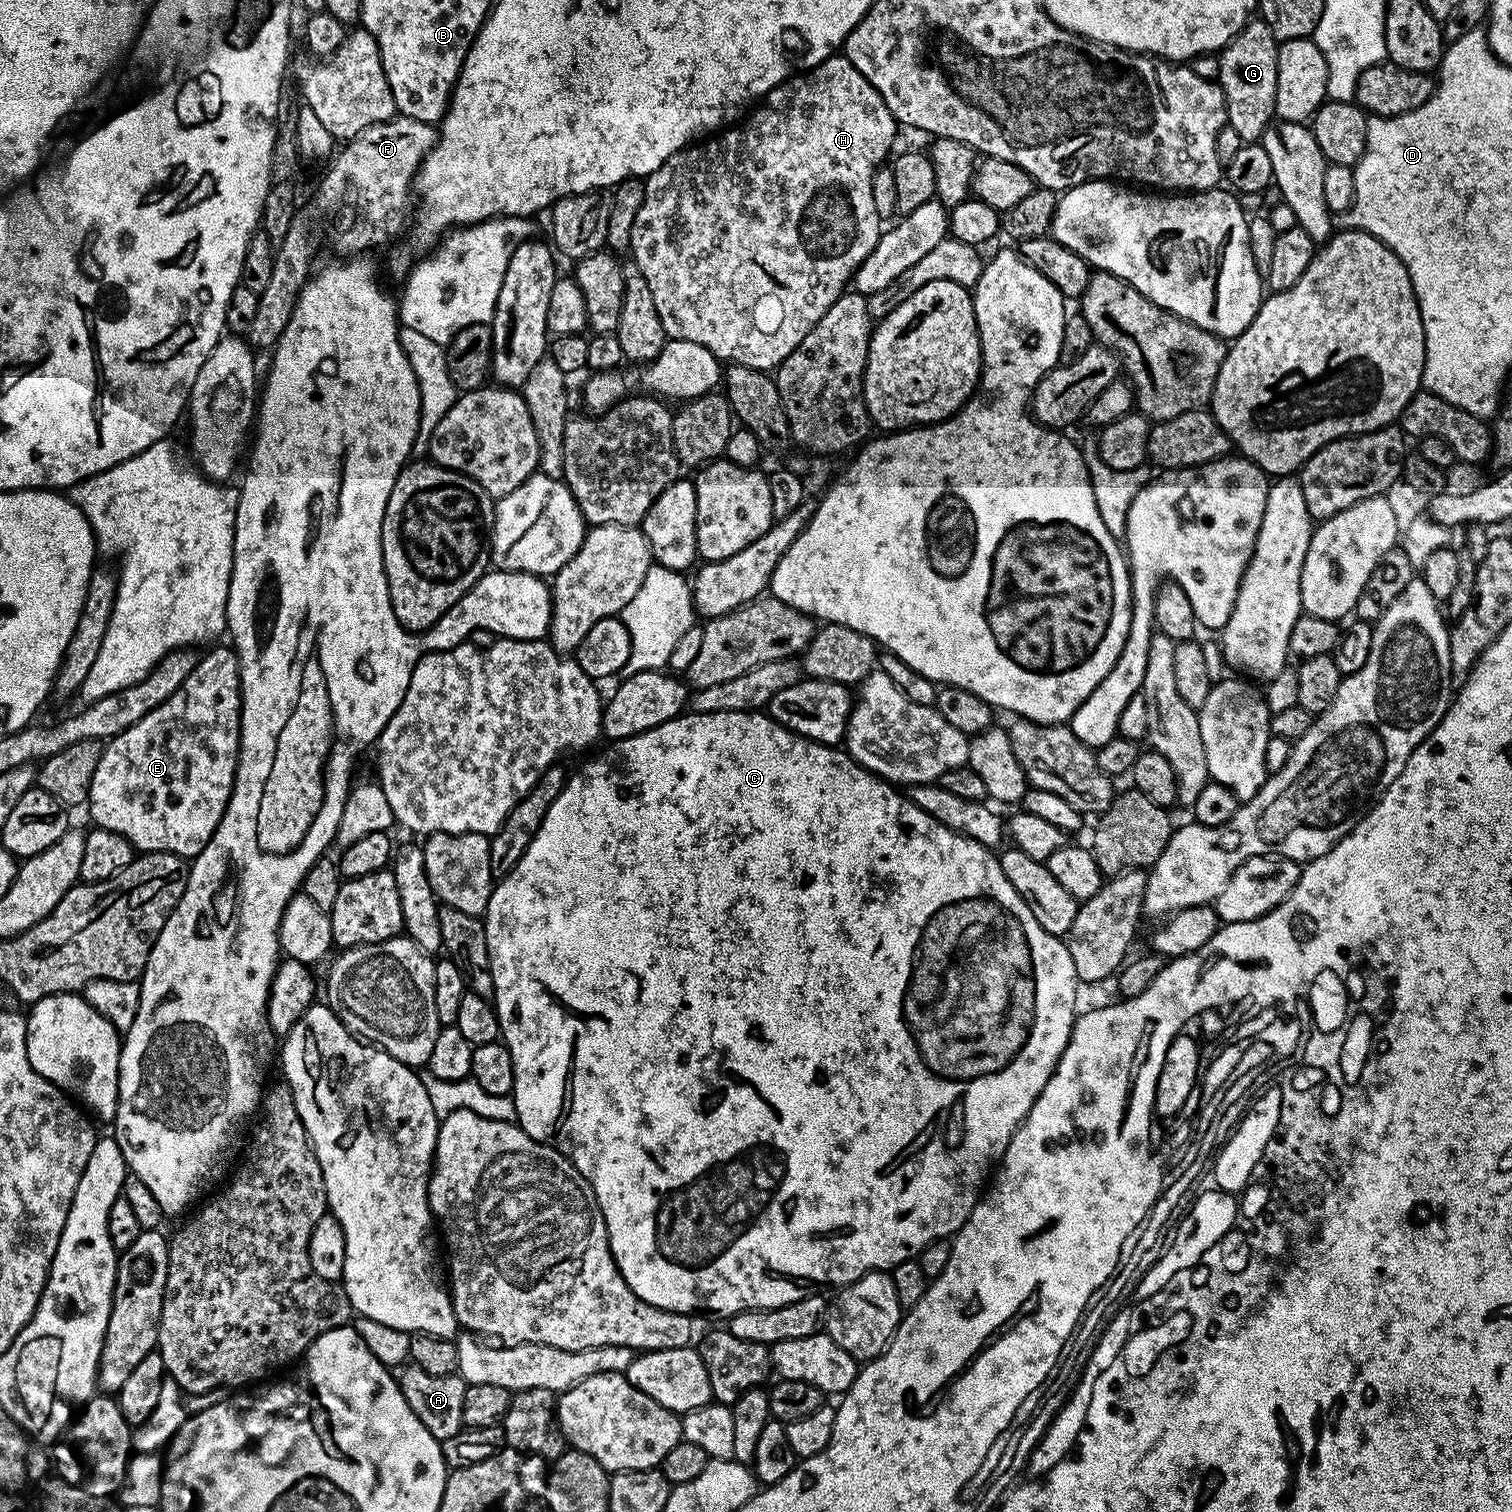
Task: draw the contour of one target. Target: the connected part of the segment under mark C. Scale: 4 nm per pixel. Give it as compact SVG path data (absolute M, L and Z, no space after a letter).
M757 710L757 711L754 711L754 712L692 712L692 713L691 713L691 714L681 714L681 715L679 715L679 716L675 716L675 717L674 717L674 719L673 719L673 720L667 720L667 721L666 721L666 722L662 722L662 726L654 726L654 727L653 727L653 728L651 728L651 729L650 729L650 730L646 730L646 731L645 731L645 732L643 732L643 733L642 733L642 734L638 734L638 735L637 735L637 736L631 736L631 737L630 737L630 738L626 738L626 739L625 739L625 740L618 740L618 741L615 741L615 743L613 743L613 744L612 744L612 745L611 745L611 746L608 746L608 747L612 747L612 748L608 748L608 749L606 749L606 750L605 750L605 752L604 752L604 753L602 753L602 754L601 754L601 756L596 756L596 757L594 757L594 758L593 758L593 760L592 760L592 761L590 761L590 762L589 762L589 764L584 764L584 765L582 765L582 766L581 766L581 768L580 768L580 769L578 769L578 770L577 770L577 772L576 772L576 776L572 776L572 775L569 775L569 776L568 776L568 777L567 777L567 779L565 779L565 782L564 782L564 789L563 789L563 790L562 790L562 791L560 791L560 793L559 793L559 794L558 794L558 798L554 798L554 806L550 806L550 810L546 810L546 818L542 818L542 826L541 826L541 827L540 827L540 829L539 829L539 830L538 830L538 834L534 834L534 842L530 842L530 846L529 846L529 847L528 847L528 849L527 849L527 850L526 850L526 854L522 854L522 858L521 858L521 859L520 859L520 861L519 861L519 862L518 862L518 866L514 866L514 870L510 870L510 874L509 874L509 875L508 875L508 876L501 876L501 877L499 877L499 879L497 879L497 880L496 880L496 881L495 881L495 884L494 884L494 887L493 887L493 889L492 889L492 893L491 893L491 894L490 894L490 902L489 902L489 903L488 903L488 908L487 908L487 910L486 910L486 911L484 911L484 915L483 915L483 917L482 917L482 919L483 919L483 922L484 922L484 929L485 929L485 930L486 930L486 946L487 946L487 947L488 947L488 953L489 953L489 954L490 954L490 962L489 962L489 963L488 963L488 966L489 966L489 968L491 968L491 969L492 969L492 977L493 977L493 978L494 978L494 990L493 990L493 991L492 991L492 996L493 996L493 997L494 997L494 1007L495 1007L495 1009L496 1009L496 1017L497 1017L497 1018L498 1018L498 1022L499 1022L499 1023L500 1023L500 1035L501 1035L501 1037L502 1037L502 1042L503 1042L503 1043L504 1043L504 1045L505 1045L505 1046L506 1046L506 1047L507 1047L507 1048L508 1048L508 1049L509 1049L509 1050L510 1050L510 1058L511 1058L511 1059L512 1059L512 1061L513 1061L513 1062L514 1062L514 1086L513 1086L513 1087L512 1087L512 1091L511 1091L511 1093L510 1093L510 1095L511 1095L511 1098L512 1098L512 1100L513 1100L513 1102L515 1102L515 1104L516 1104L516 1120L517 1120L517 1121L518 1121L518 1123L519 1123L519 1125L520 1125L520 1127L521 1127L521 1128L523 1128L523 1130L524 1130L524 1132L525 1132L525 1134L527 1134L527 1135L528 1135L528 1136L529 1136L529 1137L530 1137L530 1138L534 1138L534 1139L535 1139L535 1140L537 1140L537 1141L538 1141L538 1142L542 1142L542 1143L543 1143L543 1144L549 1144L549 1145L550 1145L550 1147L551 1147L551 1148L556 1148L556 1149L557 1149L557 1150L558 1150L558 1151L560 1151L560 1152L561 1152L561 1153L562 1153L562 1155L564 1155L564 1156L565 1156L565 1157L566 1157L566 1159L568 1159L568 1160L569 1160L569 1161L570 1161L570 1162L571 1162L571 1164L572 1164L572 1165L574 1165L574 1167L576 1167L576 1168L577 1168L577 1169L578 1169L578 1170L579 1170L579 1172L581 1172L581 1173L582 1173L582 1175L584 1175L584 1176L585 1176L585 1178L587 1178L587 1180L588 1180L588 1181L589 1181L589 1182L590 1182L590 1186L591 1186L591 1187L592 1187L592 1189L593 1189L593 1190L594 1190L594 1194L595 1194L595 1195L596 1195L596 1201L597 1201L597 1202L598 1202L598 1206L599 1206L599 1207L600 1207L600 1209L601 1209L601 1210L602 1210L602 1214L603 1214L603 1215L604 1215L604 1221L605 1221L605 1222L606 1222L606 1226L607 1226L607 1227L608 1227L608 1245L609 1245L609 1246L610 1246L610 1250L611 1250L611 1251L612 1251L612 1257L613 1257L613 1258L614 1258L614 1262L615 1262L615 1263L616 1263L616 1265L617 1265L617 1266L618 1266L618 1270L619 1270L619 1271L620 1271L620 1273L621 1273L621 1274L622 1274L622 1278L623 1278L623 1279L624 1279L624 1281L625 1281L625 1282L626 1282L626 1286L630 1286L630 1290L634 1290L634 1294L638 1294L638 1298L642 1298L642 1299L643 1299L643 1300L644 1300L644 1301L645 1301L645 1302L646 1302L646 1303L648 1303L648 1304L653 1304L653 1305L654 1305L654 1306L655 1306L655 1307L656 1307L656 1308L664 1308L664 1309L666 1309L666 1311L668 1311L668 1312L683 1312L683 1313L685 1313L685 1314L697 1314L697 1313L696 1313L696 1312L717 1312L717 1314L718 1314L718 1315L720 1315L720 1316L721 1316L721 1318L727 1318L727 1317L730 1317L730 1316L733 1316L733 1315L734 1315L734 1314L738 1314L738 1313L739 1313L739 1312L745 1312L745 1311L746 1311L746 1310L747 1310L747 1309L748 1309L748 1308L781 1308L781 1307L782 1307L782 1306L786 1306L786 1305L787 1305L787 1304L793 1304L793 1303L794 1303L794 1302L798 1302L798 1301L799 1301L799 1300L801 1300L801 1299L802 1299L802 1298L806 1298L806 1297L807 1297L807 1296L811 1296L811 1295L813 1295L813 1293L815 1293L815 1292L816 1292L816 1291L817 1291L817 1289L819 1289L819 1288L816 1288L816 1287L818 1287L818 1286L819 1286L819 1284L836 1284L836 1285L835 1285L835 1286L843 1286L843 1285L846 1285L846 1284L853 1284L853 1283L854 1283L854 1281L856 1281L856 1280L857 1280L857 1279L858 1279L858 1278L862 1278L862 1277L863 1277L863 1276L864 1276L864 1273L866 1273L866 1272L878 1272L878 1271L881 1271L881 1270L891 1270L891 1269L892 1269L892 1268L893 1268L893 1267L894 1267L894 1266L895 1266L895 1264L897 1264L897 1263L898 1263L898 1262L902 1262L902 1261L903 1261L903 1260L911 1260L911 1259L913 1259L913 1258L916 1258L916 1257L919 1257L919 1254L920 1254L920 1252L921 1252L921 1250L923 1250L923 1248L925 1248L925 1247L926 1247L926 1246L927 1246L927 1244L928 1244L928 1243L929 1243L929 1242L930 1242L930 1241L931 1241L931 1240L943 1240L943 1239L945 1239L945 1238L948 1238L948 1237L951 1237L951 1236L952 1236L952 1235L953 1235L953 1234L955 1234L955 1233L957 1233L957 1232L959 1232L959 1231L960 1231L960 1228L961 1228L961 1227L962 1227L962 1225L964 1225L964 1223L966 1223L966 1221L967 1221L967 1220L968 1220L968 1216L969 1216L969 1214L971 1214L971 1212L972 1212L972 1211L973 1211L973 1210L974 1210L974 1206L975 1206L975 1205L976 1205L976 1202L977 1202L977 1200L979 1200L979 1199L980 1199L980 1197L981 1197L981 1195L982 1195L982 1189L983 1189L983 1188L984 1188L984 1187L985 1187L985 1184L986 1184L986 1181L987 1181L987 1180L988 1180L988 1179L989 1179L989 1176L990 1176L990 1169L991 1169L991 1168L992 1168L992 1167L993 1167L993 1164L994 1164L994 1162L996 1162L996 1161L999 1161L999 1159L1000 1159L1000 1157L1001 1157L1001 1156L1003 1156L1003 1155L1004 1155L1004 1151L1005 1151L1005 1150L1006 1150L1006 1146L1007 1146L1007 1145L1008 1145L1008 1143L1009 1143L1009 1142L1010 1142L1010 1138L1011 1138L1011 1137L1012 1137L1012 1136L1013 1136L1013 1134L1015 1134L1015 1133L1016 1133L1016 1129L1017 1129L1017 1128L1019 1128L1019 1127L1020 1127L1020 1124L1021 1124L1021 1122L1022 1122L1022 1121L1024 1121L1024 1119L1025 1119L1025 1118L1026 1118L1026 1114L1027 1114L1027 1113L1028 1113L1028 1111L1029 1111L1029 1110L1030 1110L1030 1109L1032 1109L1032 1107L1033 1107L1033 1106L1034 1106L1034 1102L1035 1102L1035 1101L1036 1101L1036 1099L1037 1099L1037 1098L1038 1098L1038 1094L1042 1094L1042 1090L1043 1090L1043 1089L1044 1089L1044 1087L1045 1087L1045 1086L1046 1086L1046 1082L1047 1082L1047 1081L1048 1081L1048 1080L1049 1080L1049 1078L1050 1078L1050 1077L1052 1077L1052 1074L1053 1074L1053 1072L1055 1072L1055 1071L1056 1071L1056 1064L1057 1064L1057 1063L1058 1063L1058 1062L1059 1062L1059 1060L1060 1060L1060 1056L1061 1056L1061 1055L1062 1055L1062 1053L1063 1053L1063 1052L1064 1052L1064 1051L1065 1051L1065 1050L1066 1050L1066 1046L1067 1046L1067 1045L1068 1045L1068 1039L1069 1039L1069 1038L1070 1038L1070 1034L1071 1034L1071 1033L1072 1033L1072 1026L1073 1026L1073 1024L1075 1024L1075 1022L1076 1022L1076 1018L1077 1018L1077 1016L1076 1016L1076 1014L1075 1014L1075 1012L1074 1012L1074 994L1075 994L1075 986L1076 986L1076 984L1077 984L1077 978L1076 978L1076 971L1075 971L1075 970L1074 970L1074 958L1070 958L1070 950L1069 950L1069 949L1068 949L1068 946L1067 946L1067 943L1065 943L1065 941L1064 941L1064 940L1063 940L1063 939L1061 939L1061 937L1058 937L1058 936L1052 936L1052 935L1051 935L1051 934L1050 934L1050 933L1049 933L1049 932L1047 932L1047 931L1046 931L1046 930L1042 930L1042 926L1038 926L1038 918L1034 918L1034 914L1030 914L1030 906L1026 906L1026 902L1022 902L1022 898L1021 898L1021 897L1020 897L1020 895L1019 895L1019 894L1018 894L1018 890L1014 890L1014 886L1010 886L1010 881L1008 881L1008 880L1007 880L1007 879L1006 879L1006 874L1002 874L1002 866L1001 866L1001 865L1000 865L1000 862L999 862L999 859L998 859L998 856L997 856L997 853L996 853L996 852L995 852L995 851L992 851L992 850L989 850L989 849L986 849L986 848L983 848L983 846L982 846L982 845L980 845L980 844L979 844L979 843L978 843L978 842L974 842L974 841L973 841L973 840L972 840L972 839L970 839L970 838L969 838L969 837L968 837L968 836L959 836L959 834L957 834L957 832L955 832L955 831L954 831L954 830L950 830L950 829L949 829L949 828L947 828L947 827L946 827L946 826L942 826L942 822L938 822L938 821L937 821L937 820L936 820L936 819L935 819L935 818L933 818L933 817L932 817L932 816L931 816L931 815L930 815L930 814L926 814L926 810L918 810L918 806L914 806L914 805L913 805L913 804L912 804L912 801L911 801L911 800L909 800L909 799L908 799L908 797L907 797L907 795L905 795L905 793L904 793L904 792L903 792L903 791L900 791L900 790L897 790L897 789L896 789L896 788L895 788L895 787L893 787L893 785L891 785L891 784L889 784L889 783L888 783L888 781L886 781L886 780L881 780L881 779L880 779L880 777L878 777L878 776L875 776L875 774L874 774L874 773L872 773L872 772L868 772L868 771L866 771L866 769L864 769L864 767L862 767L862 765L861 765L861 764L858 764L858 763L856 763L856 761L855 761L855 760L853 760L853 759L852 759L852 757L851 757L851 756L849 756L849 755L848 755L848 753L847 753L847 751L844 751L844 750L841 750L841 749L840 749L840 748L839 748L839 747L836 747L836 746L833 746L833 745L831 745L831 744L819 744L819 743L818 743L818 742L814 742L814 741L813 741L813 740L811 740L811 739L810 739L810 738L806 738L806 737L805 737L805 736L799 736L799 735L798 735L798 734L794 734L794 733L793 733L793 732L791 732L791 731L790 731L790 730L786 730L786 729L785 729L785 728L784 728L784 727L782 727L782 726L781 726L781 725L780 725L780 724L779 724L779 723L778 723L778 722L774 722L774 721L773 721L773 720L772 720L772 719L770 719L770 718L769 718L769 716L767 716L767 714L765 714L765 713L764 713L764 712L763 712L763 711L760 711L760 710Z

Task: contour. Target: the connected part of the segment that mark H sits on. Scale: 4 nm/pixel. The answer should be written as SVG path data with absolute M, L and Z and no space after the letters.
M843 54L827 56L818 66L785 80L763 97L760 106L741 128L732 126L695 146L681 148L644 180L644 201L642 210L638 210L638 218L634 218L630 256L646 277L658 318L662 318L662 330L668 340L698 342L707 355L709 352L723 362L771 373L796 349L798 342L810 334L822 314L834 306L836 299L849 287L855 272L878 243L882 221L874 210L872 176L889 159L888 151L896 140L898 121L890 114L878 90L866 82L864 75Z

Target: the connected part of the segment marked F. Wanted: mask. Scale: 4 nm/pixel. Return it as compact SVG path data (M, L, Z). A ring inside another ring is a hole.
M397 114L386 122L366 126L366 130L347 141L341 147L344 149L340 148L331 157L332 165L325 170L312 201L297 211L285 242L276 250L274 270L266 290L258 293L258 311L246 333L253 349L271 350L278 338L282 338L282 330L286 330L286 322L290 322L290 314L294 314L296 299L313 275L312 263L323 244L341 252L341 257L352 258L367 253L364 252L367 248L386 243L391 236L398 235L403 226L405 229L414 200L416 171L436 144L437 135L433 125ZM356 188L376 188L377 196L372 192L359 192Z

